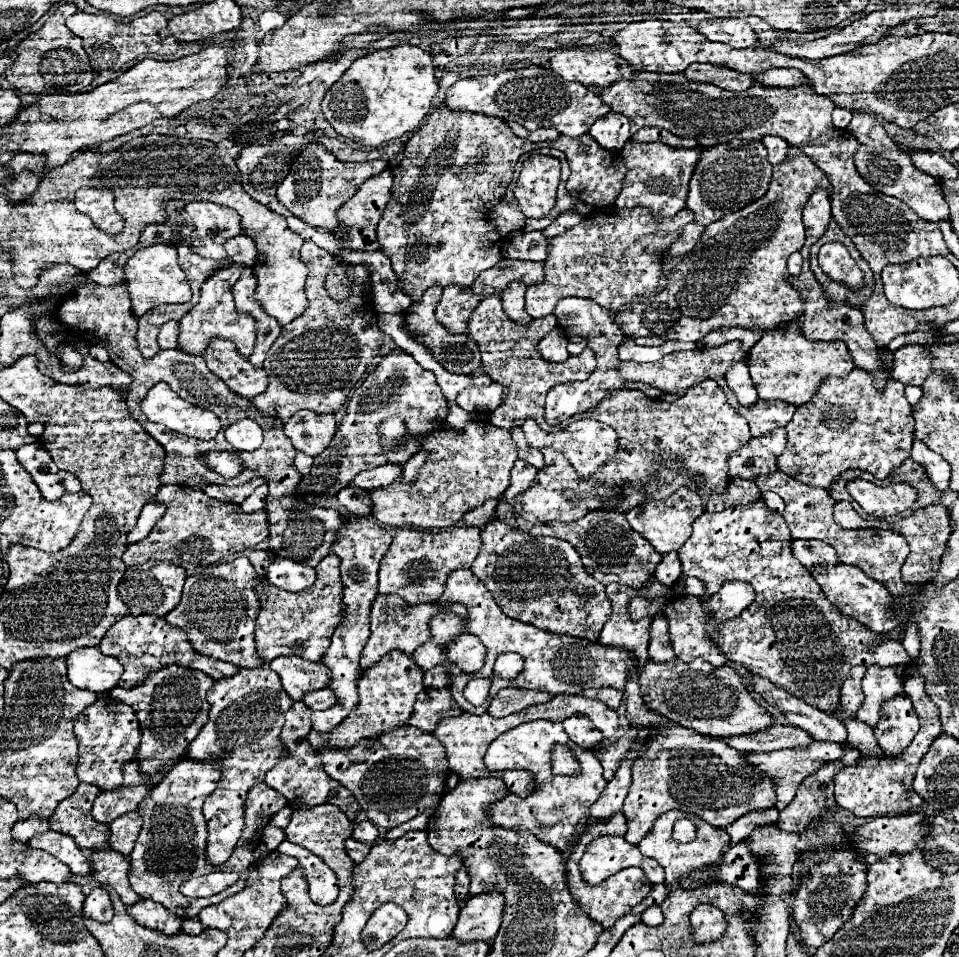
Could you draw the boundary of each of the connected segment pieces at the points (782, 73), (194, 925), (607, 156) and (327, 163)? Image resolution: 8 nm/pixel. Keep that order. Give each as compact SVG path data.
M768 69L756 75L756 83L764 83L764 87L800 87L808 85L808 79L796 69Z
M190 917L190 919L184 919L182 931L184 931L186 935L198 935L198 933L204 931L204 927L202 927L202 923L200 923L196 917Z
M586 133L580 135L580 139L568 139L568 137L560 135L558 139L548 141L548 147L564 151L564 155L566 155L566 159L570 163L572 173L570 173L570 179L566 183L566 189L568 189L570 195L574 195L576 199L582 199L584 203L594 205L594 207L604 207L604 205L610 205L610 203L616 201L616 197L618 197L620 189L622 189L624 175L626 175L626 167L624 167L624 161L622 161L620 153L602 149Z
M314 131L308 133L310 141L304 145L300 155L296 155L296 163L292 165L288 177L278 185L278 201L296 217L308 225L323 231L334 233L339 227L336 211L346 203L358 187L372 175L388 168L385 161L368 161L363 163L346 163L338 161L322 143L316 141Z

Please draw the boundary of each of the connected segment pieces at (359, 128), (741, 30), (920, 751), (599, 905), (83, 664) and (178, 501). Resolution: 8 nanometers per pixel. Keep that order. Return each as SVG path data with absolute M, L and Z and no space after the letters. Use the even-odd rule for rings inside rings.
M404 43L372 51L356 59L326 91L322 99L324 117L338 135L344 135L364 147L380 147L392 139L400 139L414 131L428 115L430 103L438 93L434 71L434 57L416 45Z
M710 19L700 21L696 25L696 31L700 31L710 41L722 41L734 49L746 49L756 43L756 33L744 19Z
M912 663L904 671L904 691L910 695L910 699L914 703L914 709L916 709L916 715L920 719L920 731L916 733L916 739L912 739L910 747L904 753L900 753L896 759L890 759L890 757L882 757L882 759L860 757L856 767L844 767L844 771L840 771L834 779L834 783L836 783L836 787L834 787L836 803L842 809L854 813L856 817L904 815L904 813L910 813L910 811L918 811L924 803L922 797L914 791L912 781L914 781L914 773L916 773L916 767L918 767L920 759L924 757L924 753L928 751L932 741L942 733L942 723L938 719L936 705L928 699L928 695L924 691L924 679L914 669Z
M620 811L620 813L616 813L608 823L604 823L604 825L596 823L596 825L592 825L592 827L588 827L588 829L580 835L580 839L578 839L578 843L574 845L574 849L572 849L570 857L568 857L568 863L566 863L566 867L568 867L568 887L570 887L572 897L574 897L574 899L580 903L580 907L582 907L594 921L598 921L604 929L612 927L620 917L624 917L626 913L630 913L642 899L646 899L646 895L648 895L650 889L652 889L652 883L644 877L644 873L642 873L640 869L622 869L622 871L618 871L616 875L610 875L610 877L608 877L604 883L600 883L600 885L588 885L588 883L584 883L584 879L582 879L582 875L580 875L580 865L578 865L578 861L582 859L582 853L584 853L586 845L592 843L596 837L602 837L602 835L624 835L624 833L626 833L626 817L624 817L624 813Z
M82 647L66 657L68 679L74 687L92 693L106 693L120 681L122 667L114 657L106 657L98 647Z
M162 485L152 502L162 503L166 509L164 519L160 519L150 535L138 543L130 543L122 555L124 563L140 565L146 561L164 561L180 563L186 571L208 567L220 559L226 559L234 553L242 553L256 543L264 541L268 535L268 513L254 511L244 513L236 503L224 503L208 497L204 491L190 489L186 485Z

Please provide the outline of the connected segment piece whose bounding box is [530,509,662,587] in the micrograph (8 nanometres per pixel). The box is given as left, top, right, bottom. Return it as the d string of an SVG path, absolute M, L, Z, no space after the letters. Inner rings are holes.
M598 509L574 523L556 521L556 523L534 525L530 529L530 535L534 535L534 537L548 535L548 537L558 537L558 539L572 543L576 547L578 555L582 557L584 569L596 581L600 581L604 585L624 583L628 587L642 587L646 581L650 581L654 577L654 567L662 559L662 555L656 553L654 547L644 537L640 537L640 535L636 535L636 531L632 531L632 527L624 519L624 515L616 513L616 511ZM616 561L620 561L620 563L616 563Z

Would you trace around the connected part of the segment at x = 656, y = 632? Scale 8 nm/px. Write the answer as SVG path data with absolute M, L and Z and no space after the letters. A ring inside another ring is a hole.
M658 613L652 619L652 627L650 627L650 645L648 645L648 659L656 661L656 663L668 663L672 659L676 659L672 645L668 641L668 623L664 619L662 613Z

